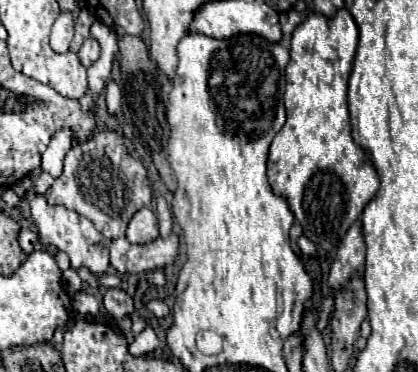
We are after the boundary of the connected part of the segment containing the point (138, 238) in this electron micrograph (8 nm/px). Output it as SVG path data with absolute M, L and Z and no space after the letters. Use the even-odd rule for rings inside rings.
M140 208L126 230L126 238L130 244L146 244L158 238L158 220L150 208Z

